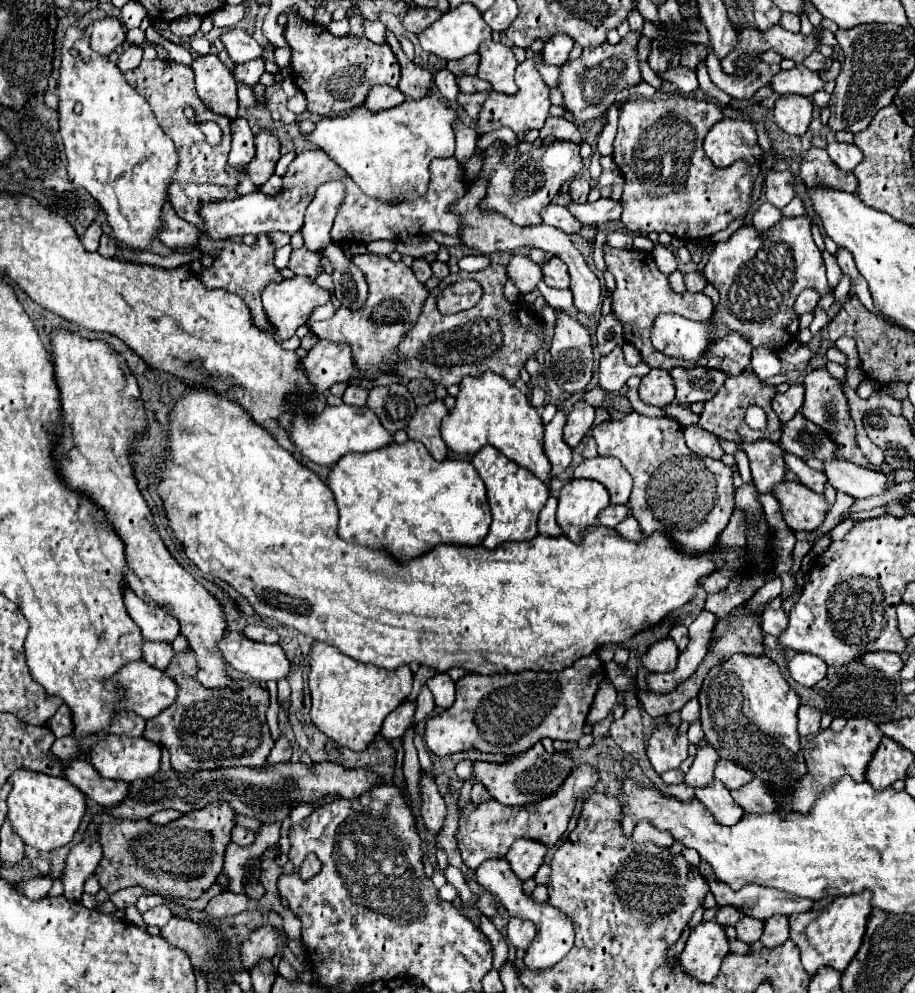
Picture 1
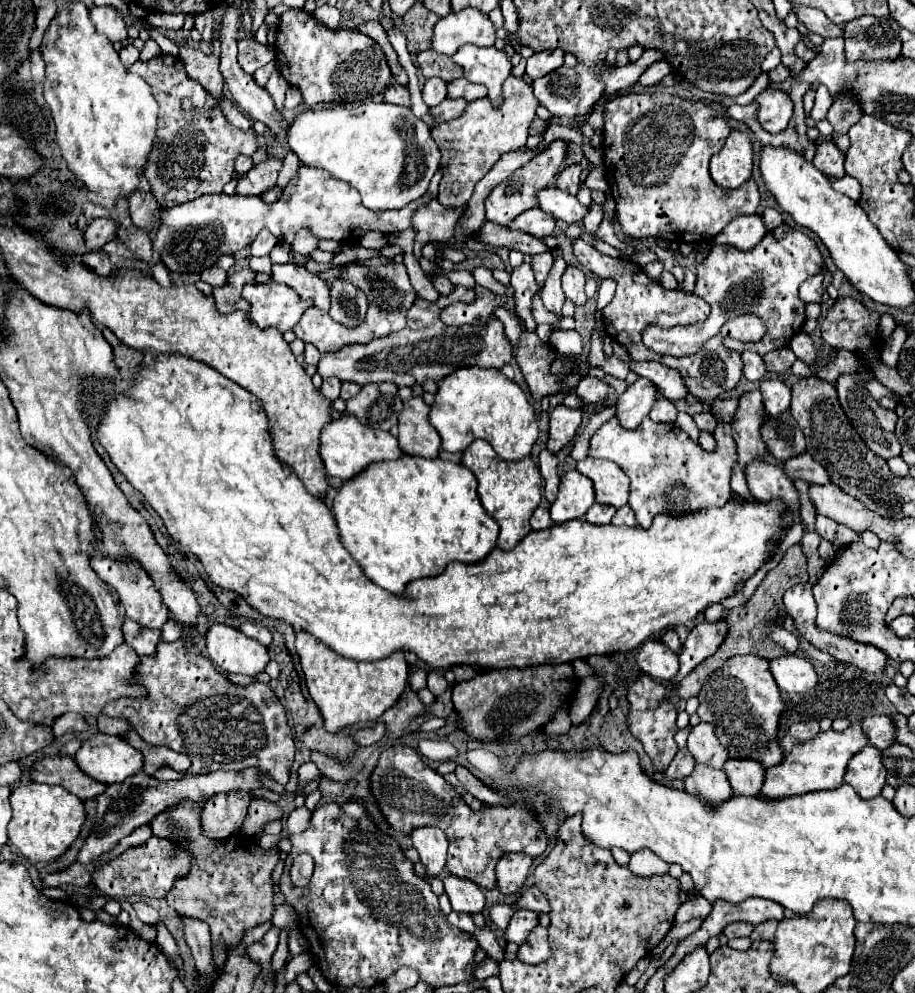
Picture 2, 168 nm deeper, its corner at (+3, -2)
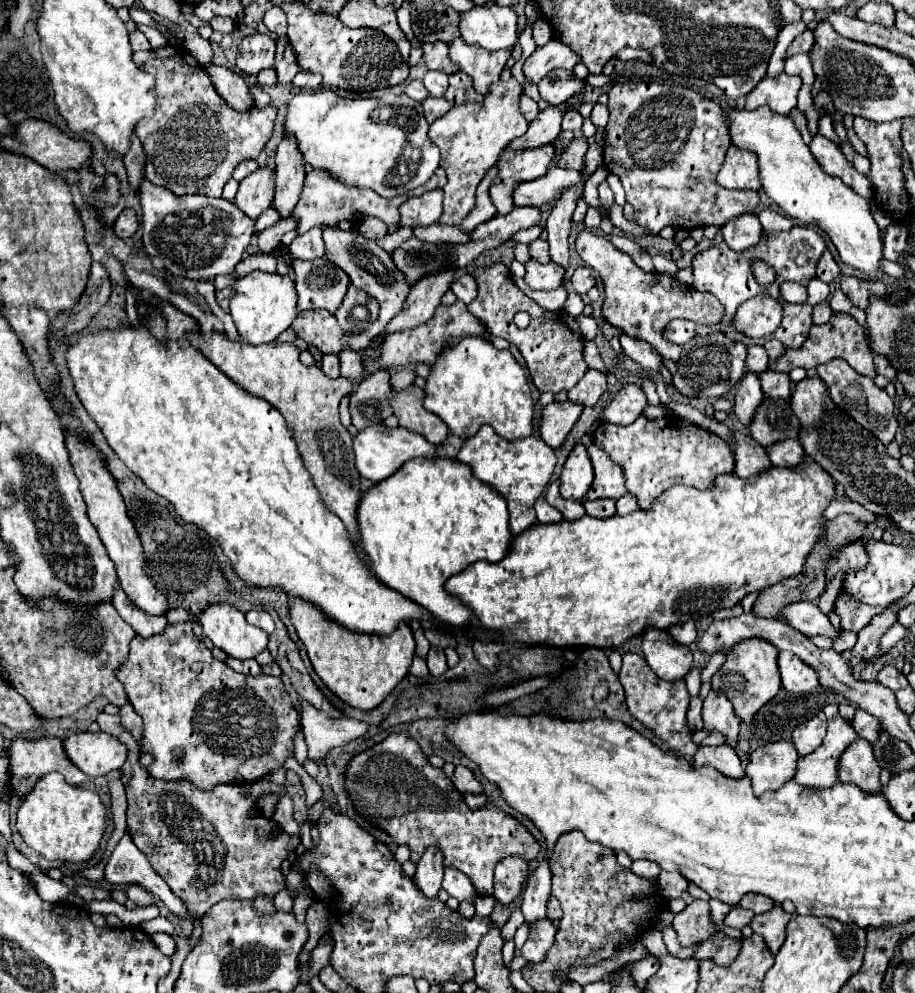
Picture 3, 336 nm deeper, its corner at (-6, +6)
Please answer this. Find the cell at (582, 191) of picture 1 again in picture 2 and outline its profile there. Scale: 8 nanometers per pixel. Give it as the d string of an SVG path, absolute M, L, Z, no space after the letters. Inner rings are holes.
M571 164L571 166L565 166L559 176L557 176L557 186L561 190L569 190L571 194L577 194L579 186L581 186L581 180L579 180L579 174L581 174L581 164Z

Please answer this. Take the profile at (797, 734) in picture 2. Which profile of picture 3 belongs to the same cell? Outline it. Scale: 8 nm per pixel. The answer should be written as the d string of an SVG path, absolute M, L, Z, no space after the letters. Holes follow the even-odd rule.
M820 712L814 718L810 718L808 722L796 726L792 742L796 744L796 750L800 756L810 754L812 750L816 750L822 744L824 734L826 734L826 724L828 724L828 720L826 720L824 712Z

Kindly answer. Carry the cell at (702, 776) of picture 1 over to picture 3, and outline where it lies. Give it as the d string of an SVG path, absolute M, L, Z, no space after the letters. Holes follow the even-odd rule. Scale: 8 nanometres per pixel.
M708 694L702 710L704 730L718 730L724 736L724 742L728 746L736 746L738 732L740 732L740 720L734 716L732 704L724 694Z

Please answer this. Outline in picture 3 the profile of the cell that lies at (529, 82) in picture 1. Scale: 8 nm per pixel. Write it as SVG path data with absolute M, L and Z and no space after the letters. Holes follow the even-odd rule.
M516 78L508 80L498 80L496 84L490 86L490 94L482 102L466 102L464 106L454 106L448 114L438 118L436 122L430 124L430 140L440 148L442 152L442 162L440 166L446 170L448 182L444 186L444 214L440 218L440 224L450 224L450 226L460 226L462 218L474 208L474 192L480 180L484 178L486 170L498 162L502 150L514 140L520 138L528 130L528 120L520 114L520 98L522 98L522 86Z

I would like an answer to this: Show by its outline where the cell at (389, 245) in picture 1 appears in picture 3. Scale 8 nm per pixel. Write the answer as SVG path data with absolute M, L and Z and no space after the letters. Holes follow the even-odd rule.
M365 218L364 222L358 226L361 234L370 240L379 240L388 233L387 225L378 218Z

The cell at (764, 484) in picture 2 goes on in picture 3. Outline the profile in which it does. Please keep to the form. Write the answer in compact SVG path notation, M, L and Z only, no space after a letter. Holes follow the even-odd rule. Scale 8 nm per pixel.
M734 432L734 436L736 436L736 446L732 450L736 456L736 474L740 478L750 478L760 472L768 472L772 468L766 448L760 446L758 442L752 442L750 434Z

